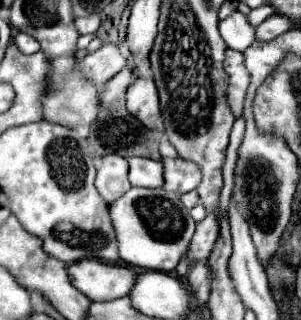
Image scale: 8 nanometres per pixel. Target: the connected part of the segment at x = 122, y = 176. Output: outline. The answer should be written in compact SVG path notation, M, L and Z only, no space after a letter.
M108 155L102 159L96 175L96 189L106 203L114 203L130 189L128 161L120 155Z

